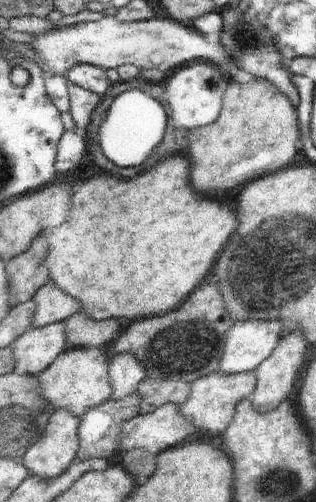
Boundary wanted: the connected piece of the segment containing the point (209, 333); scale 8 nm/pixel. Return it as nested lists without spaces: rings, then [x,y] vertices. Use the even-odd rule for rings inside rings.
[[[205,284],[188,296],[169,316],[154,316],[133,322],[109,347],[110,352],[132,352],[146,368],[147,375],[181,379],[191,383],[220,368],[224,342],[234,321],[224,307],[217,284]]]

